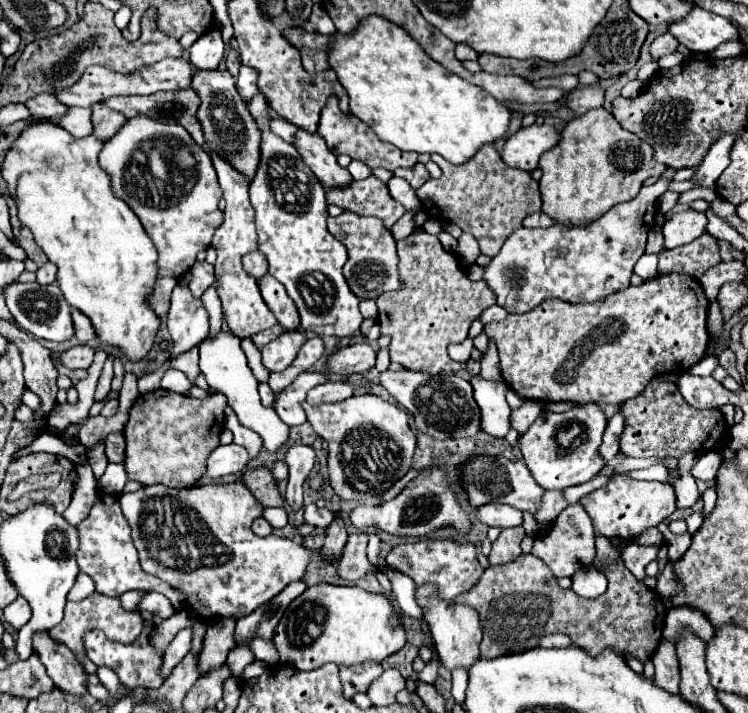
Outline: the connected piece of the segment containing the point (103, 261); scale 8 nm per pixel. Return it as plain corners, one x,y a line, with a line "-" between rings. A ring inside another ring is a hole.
35,121
29,123
13,141
3,159
1,175
7,183
11,199
17,203
19,221
29,227
47,259
57,265
57,283
67,303
91,319
103,343
119,347
121,353
135,361
147,355
159,329
159,317
145,303
157,275
157,251
137,215
125,201
113,195
109,177
97,163
101,147
103,143
93,135
77,139
55,123

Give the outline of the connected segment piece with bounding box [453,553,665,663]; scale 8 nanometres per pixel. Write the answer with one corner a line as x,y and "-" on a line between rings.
521,553
515,561
501,565
501,567
487,567
481,579
477,581
475,587
469,591
461,593
459,597
453,599
453,603
465,603
473,609
477,609
479,619
481,619
481,629
483,629
483,641
481,641
481,659
495,659
501,655
513,655
513,653
523,653
527,649
533,649
539,645
541,635
549,633
565,633
573,639
573,643
581,649
585,649
591,655
601,653
601,649
611,647
617,653
633,655
641,659
643,663
655,653
661,635
663,635
663,623
665,623
665,605
663,599
649,589
645,583
635,579
635,575
625,567
621,555
615,559
615,563
609,563
607,567
601,567
605,573
609,587
607,591
597,597
597,599
563,599
563,589
557,585
557,579
553,573
549,573
549,567
533,557
531,553
525,555

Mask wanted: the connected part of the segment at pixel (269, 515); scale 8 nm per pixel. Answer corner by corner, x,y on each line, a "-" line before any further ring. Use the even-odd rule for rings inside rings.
283,507
279,509
265,509
265,515
263,515
273,527
285,527
289,523
289,515

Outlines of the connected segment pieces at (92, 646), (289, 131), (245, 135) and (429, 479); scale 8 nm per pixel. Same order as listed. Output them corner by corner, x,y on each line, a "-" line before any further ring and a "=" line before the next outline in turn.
145,621
145,629
143,629
143,637
139,637
135,643
125,645
125,643
115,643
109,641
101,631
89,631
85,633
85,649
87,649
87,657
97,665
105,665
109,669
113,669
117,673
117,677
121,679
123,685
129,687
145,687
145,689
153,689
159,687
163,683
163,679
159,677
159,667
161,667
161,655
149,645
149,633
153,629
153,621
=
273,119
273,121
269,121
269,127
271,127
271,131
275,133
275,135
279,135
281,139
285,139
285,141
293,141
293,135
295,135
295,131
297,131
297,127
293,127
291,123
287,123
285,119
=
197,71
193,75
193,83
191,87
195,89
195,93
201,99
199,111
197,111
197,119
203,127
203,135
205,135
205,145
203,149
207,153
217,153
223,159
227,159
227,163
239,171
243,177
247,177
247,181
253,181
259,161
261,161
261,129
257,125
257,121
253,121
245,101
241,99
237,87
235,87
235,79
231,77
229,71
221,73
221,71
=
439,471
431,473
421,473
413,481
407,483
407,487
391,501
381,503
379,507
355,507
349,513
349,519
355,527
365,527
365,525
377,525
383,531
391,535
425,535
435,531
437,527
453,525
455,529
467,533
469,531
469,517
461,511
459,503
455,501
453,491
445,483
443,475

